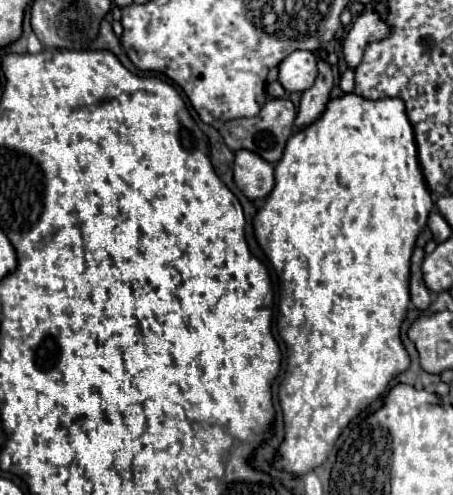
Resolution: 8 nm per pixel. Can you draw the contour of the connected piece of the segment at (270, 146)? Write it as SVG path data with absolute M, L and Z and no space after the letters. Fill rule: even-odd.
M269 99L263 107L261 113L255 117L239 117L239 119L231 119L223 125L221 129L221 137L225 139L227 147L231 151L239 151L239 149L249 149L257 155L261 155L265 161L269 163L277 163L277 159L281 159L281 151L285 147L285 139L293 133L295 129L295 107L289 99Z

